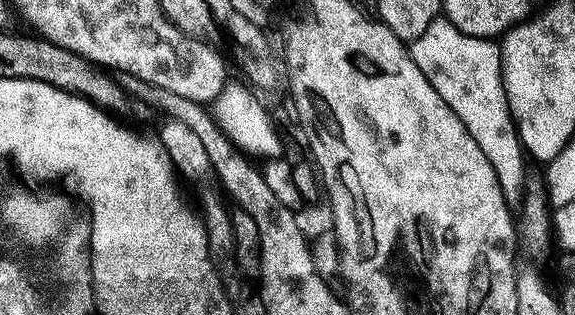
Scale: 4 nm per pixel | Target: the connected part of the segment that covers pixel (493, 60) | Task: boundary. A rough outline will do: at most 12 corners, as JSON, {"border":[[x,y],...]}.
{"border":[[440,16],[410,43],[417,68],[457,112],[508,203],[517,135],[503,51]]}

